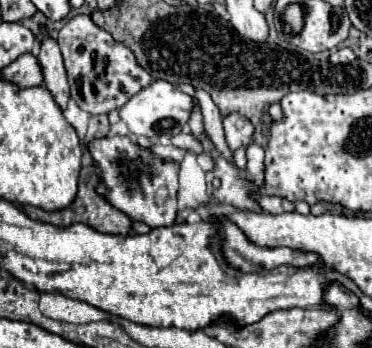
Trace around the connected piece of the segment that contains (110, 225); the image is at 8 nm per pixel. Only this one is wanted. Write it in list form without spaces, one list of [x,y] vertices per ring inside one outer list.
[[[89,165],[89,167],[83,167],[81,169],[81,177],[79,177],[79,193],[77,193],[77,199],[71,207],[67,209],[61,209],[61,211],[53,211],[53,213],[47,213],[43,209],[37,209],[37,207],[23,207],[23,211],[31,217],[31,219],[37,219],[37,221],[43,221],[43,223],[51,223],[51,225],[57,225],[57,227],[67,227],[67,225],[73,225],[73,223],[87,223],[89,227],[101,231],[101,233],[115,233],[115,235],[129,235],[131,233],[131,217],[125,215],[123,211],[111,207],[111,203],[107,203],[107,199],[103,199],[103,195],[97,193],[97,185],[99,185],[99,169]]]

